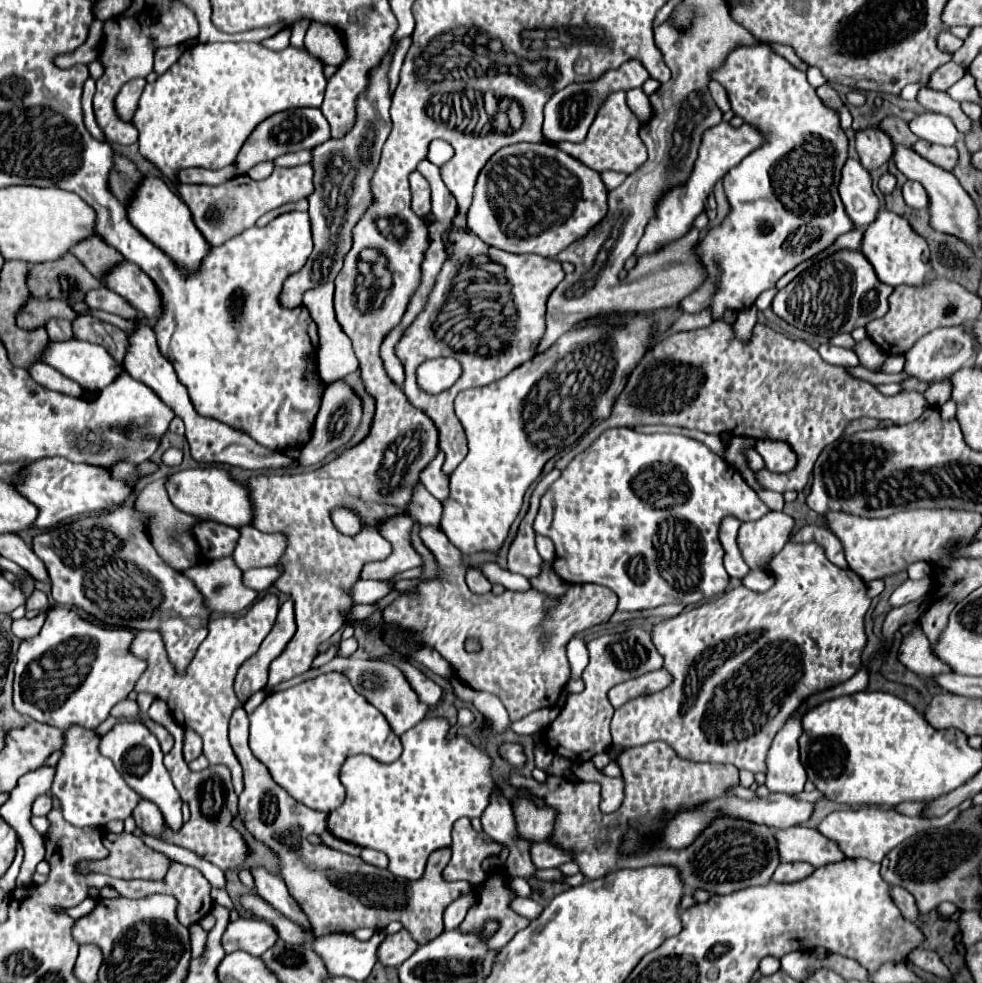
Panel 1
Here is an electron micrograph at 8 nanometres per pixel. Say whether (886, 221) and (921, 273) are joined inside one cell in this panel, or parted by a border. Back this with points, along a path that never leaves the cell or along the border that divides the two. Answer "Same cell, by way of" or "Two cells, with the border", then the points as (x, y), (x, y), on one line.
Same cell, by way of (891, 243), (905, 247)

